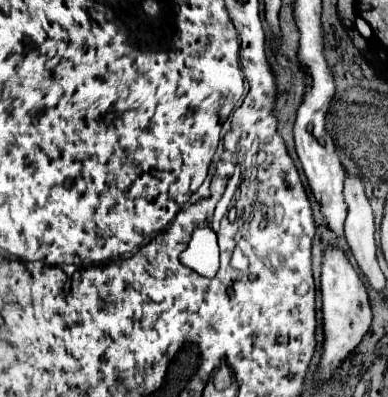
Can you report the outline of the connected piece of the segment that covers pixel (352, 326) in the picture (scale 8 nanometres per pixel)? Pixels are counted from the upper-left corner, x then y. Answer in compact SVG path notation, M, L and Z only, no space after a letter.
M325 247L323 251L323 271L321 271L321 295L323 295L323 325L325 325L325 345L319 365L319 377L331 377L333 369L343 363L347 353L359 345L363 335L371 325L371 305L365 281L351 265L347 253L341 247Z

